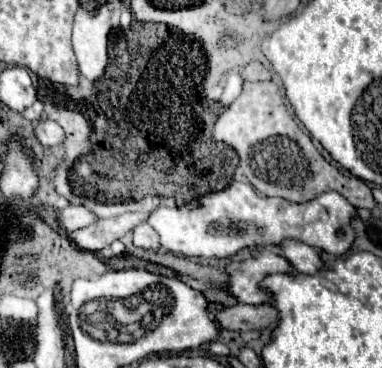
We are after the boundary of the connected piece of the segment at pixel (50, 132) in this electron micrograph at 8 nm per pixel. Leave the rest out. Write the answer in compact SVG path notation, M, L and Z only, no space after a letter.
M42 120L36 124L36 136L42 142L42 146L46 146L46 148L60 146L66 138L64 130L56 122L50 122L50 120Z

